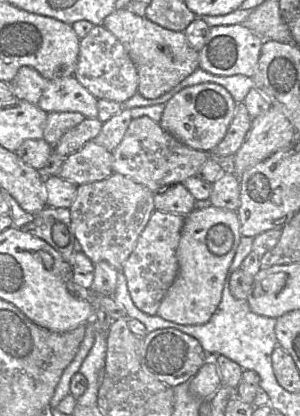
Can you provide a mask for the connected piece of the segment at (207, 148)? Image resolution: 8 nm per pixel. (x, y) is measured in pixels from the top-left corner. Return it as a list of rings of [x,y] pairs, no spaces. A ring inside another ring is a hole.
[[[215,83],[196,84],[182,89],[165,104],[160,125],[187,147],[211,153],[226,135],[235,106],[224,87]]]

